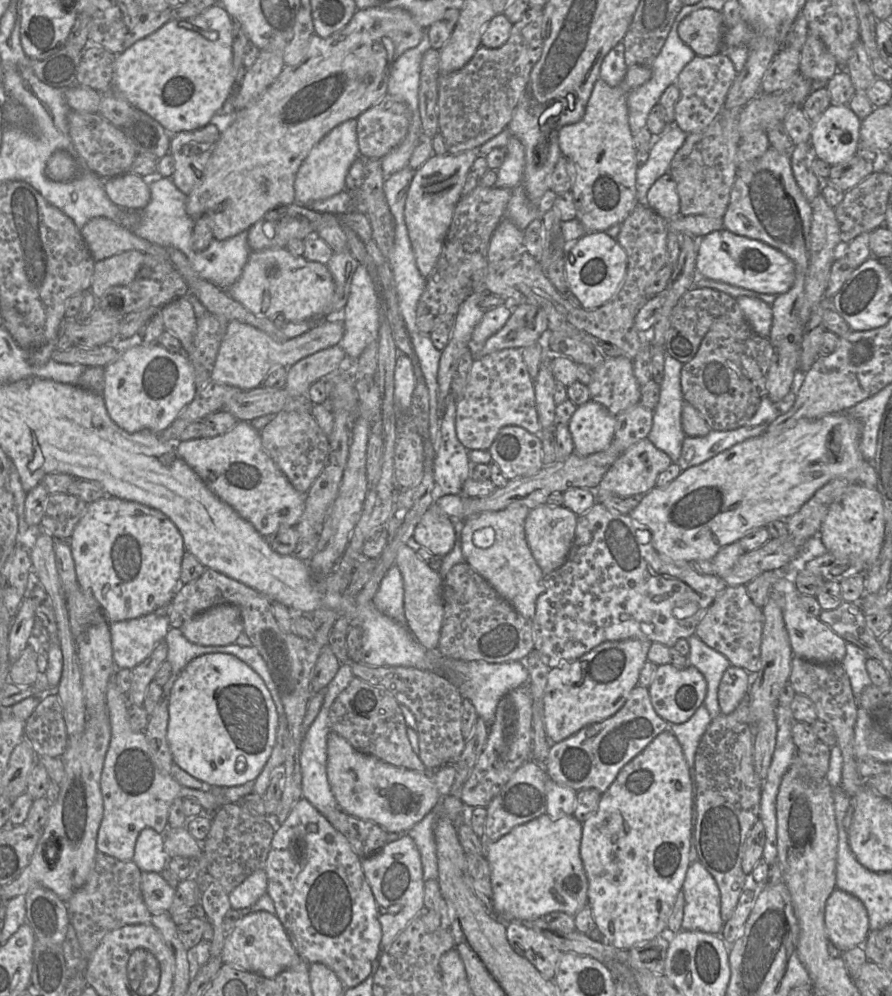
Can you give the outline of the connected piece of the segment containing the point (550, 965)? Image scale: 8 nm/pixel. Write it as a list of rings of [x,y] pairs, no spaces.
[[[514,920],[506,925],[506,936],[518,955],[525,957],[544,978],[554,980],[562,952],[548,938]]]

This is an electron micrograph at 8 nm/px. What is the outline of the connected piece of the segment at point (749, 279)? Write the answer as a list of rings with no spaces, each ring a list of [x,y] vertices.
[[[725,228],[699,239],[696,270],[700,277],[706,279],[773,295],[787,292],[795,280],[794,263],[782,252],[764,242],[736,235]]]

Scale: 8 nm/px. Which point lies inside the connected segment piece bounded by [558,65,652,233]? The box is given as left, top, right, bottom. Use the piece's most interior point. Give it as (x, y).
(600, 145)

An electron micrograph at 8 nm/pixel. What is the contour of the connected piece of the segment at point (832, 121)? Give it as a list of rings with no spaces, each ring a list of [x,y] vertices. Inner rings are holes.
[[[830,104],[816,119],[812,120],[810,143],[816,157],[830,166],[842,163],[856,155],[860,140],[861,119],[851,110],[848,104]]]

